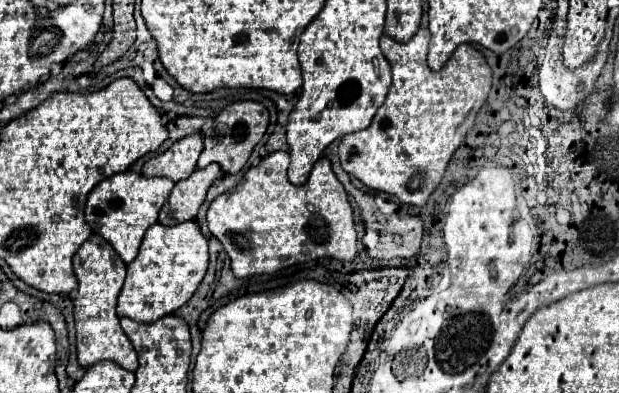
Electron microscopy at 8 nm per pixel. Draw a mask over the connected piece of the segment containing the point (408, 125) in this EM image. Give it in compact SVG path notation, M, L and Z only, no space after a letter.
M419 30L409 42L395 42L389 36L381 36L381 50L387 62L391 64L393 82L383 106L377 110L369 128L347 134L339 144L339 160L347 174L361 180L367 188L395 194L401 202L413 206L425 206L431 192L443 178L443 172L453 156L453 152L463 142L467 130L471 128L471 114L487 100L491 90L491 68L485 62L483 54L477 52L471 44L459 44L451 54L451 60L439 70L433 72L427 68L427 58L431 34L429 30Z

